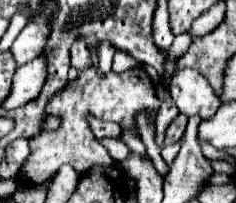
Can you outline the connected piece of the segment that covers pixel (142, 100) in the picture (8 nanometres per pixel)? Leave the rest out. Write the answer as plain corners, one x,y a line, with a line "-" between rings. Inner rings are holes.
90,49
90,59
92,65
84,71
80,71
78,79
68,83
62,91
54,93
52,99
46,105
46,113
54,115
60,119
60,127
54,131
42,131
40,135
34,135
30,139
30,155
22,163
22,167
17,174
20,181
25,182
44,182
54,171
58,171
64,163
74,165
78,173
84,173
92,165
104,165
112,167
118,165
108,149
92,135
86,115
92,113
102,121
114,121
126,131
132,131
138,135
136,127
136,117
140,111
146,111
150,119
156,117
160,109
160,101
154,91
154,83
148,77
148,73
142,67
134,67
124,73
108,73
98,77
98,55
96,49
-
20,174
20,175
19,175

